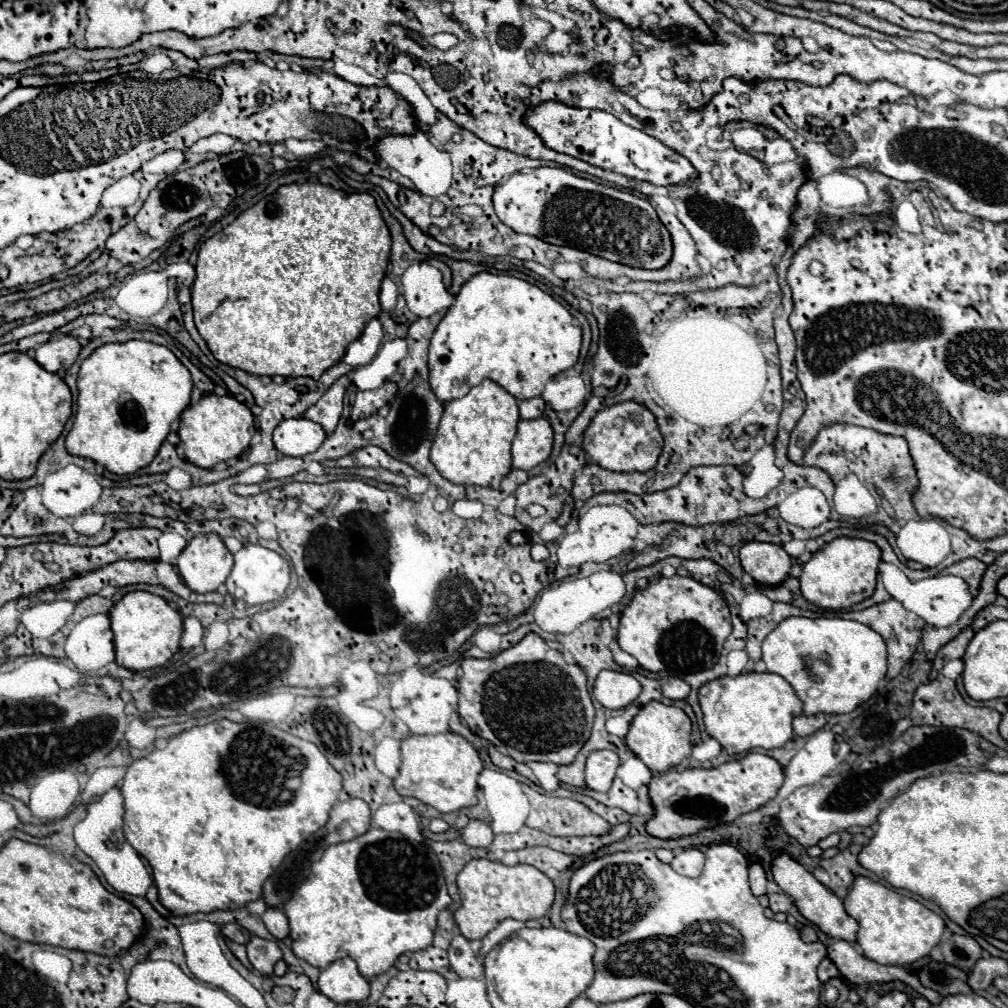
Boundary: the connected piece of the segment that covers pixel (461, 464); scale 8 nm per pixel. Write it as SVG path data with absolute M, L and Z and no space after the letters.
M492 379L472 387L466 397L448 401L436 439L430 449L430 461L442 477L460 485L482 485L498 489L500 481L512 469L512 439L520 421L518 399Z

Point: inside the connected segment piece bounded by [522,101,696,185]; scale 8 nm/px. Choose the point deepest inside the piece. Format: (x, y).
(599, 138)

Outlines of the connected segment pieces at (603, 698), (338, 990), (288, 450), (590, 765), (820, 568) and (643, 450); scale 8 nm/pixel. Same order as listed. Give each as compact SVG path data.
M600 671L594 683L594 697L606 707L606 709L622 709L630 705L638 695L642 687L630 673L618 673L618 671Z
M344 957L320 973L318 989L336 1003L364 1001L370 995L368 981L360 975L356 961Z
M306 417L282 421L274 431L274 445L278 453L290 457L314 453L324 439L326 439L324 429L314 421L308 421Z
M594 751L590 753L586 761L586 785L594 791L608 791L614 777L616 769L620 765L620 759L614 751Z
M838 537L816 551L808 563L804 563L804 571L800 575L802 595L822 609L836 611L852 607L874 593L880 561L882 551L876 543L856 537Z
M624 401L596 413L596 417L592 419L584 433L582 447L604 469L624 473L648 471L656 465L658 455L662 451L662 435L654 415L646 407L634 401Z

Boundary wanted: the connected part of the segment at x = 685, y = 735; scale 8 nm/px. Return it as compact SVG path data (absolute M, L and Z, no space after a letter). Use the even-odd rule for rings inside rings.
M650 701L644 707L640 707L638 715L632 719L630 731L626 735L626 745L634 755L638 755L646 763L648 769L664 773L672 769L672 765L676 767L690 757L692 751L690 733L692 733L692 723L682 709L674 705L664 705L660 701Z

